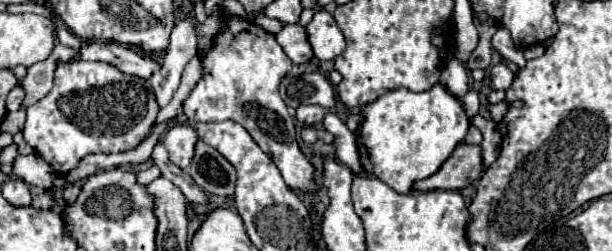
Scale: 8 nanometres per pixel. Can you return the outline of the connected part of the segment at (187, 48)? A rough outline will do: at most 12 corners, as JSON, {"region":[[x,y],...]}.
{"region":[[192,18],[172,28],[166,56],[150,78],[160,106],[172,100],[196,54]]}

